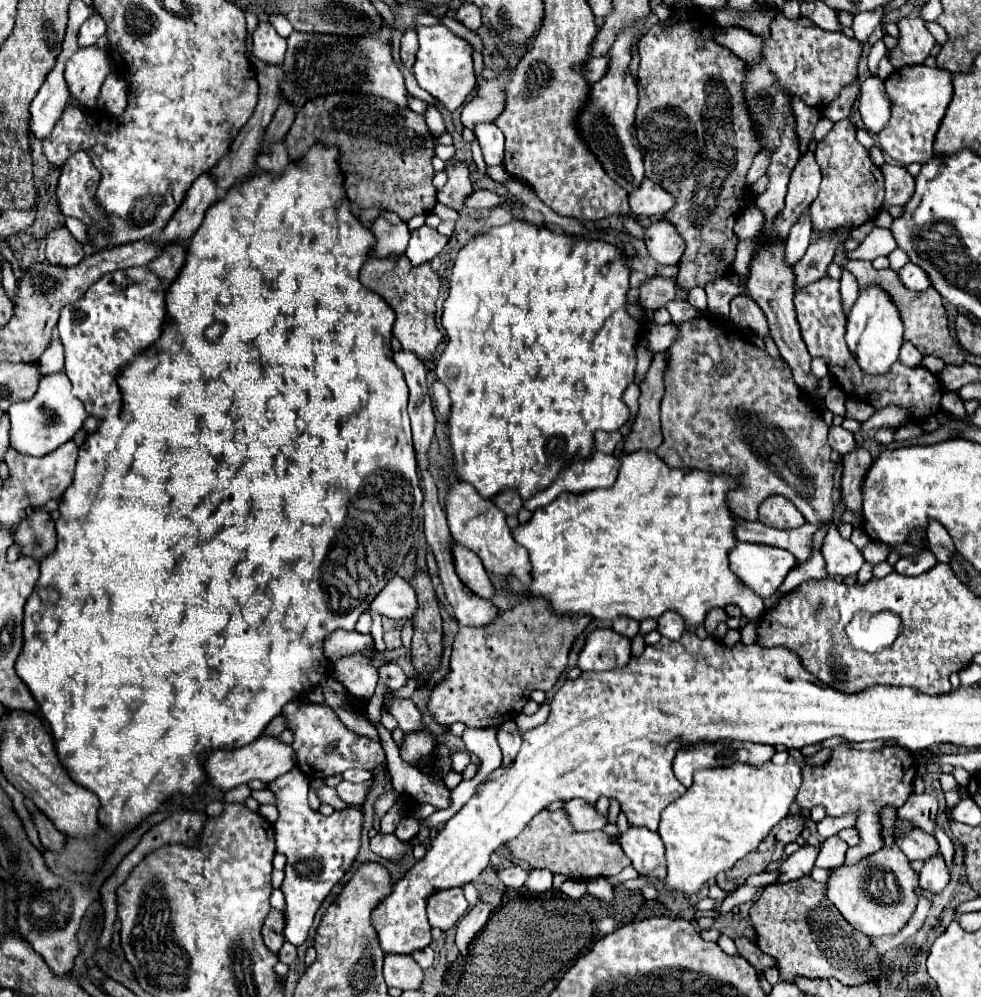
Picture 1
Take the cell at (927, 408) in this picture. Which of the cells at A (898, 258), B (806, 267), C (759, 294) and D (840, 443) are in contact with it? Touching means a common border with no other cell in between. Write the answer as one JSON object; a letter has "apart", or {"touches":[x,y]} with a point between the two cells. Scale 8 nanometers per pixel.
{"A":"apart","B":{"touches":[812,282]},"C":{"touches":[799,326]},"D":"apart"}

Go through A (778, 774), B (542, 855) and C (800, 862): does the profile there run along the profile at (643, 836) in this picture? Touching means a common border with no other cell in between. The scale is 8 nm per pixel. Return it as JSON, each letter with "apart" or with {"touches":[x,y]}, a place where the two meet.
{"A":{"touches":[664,853]},"B":{"touches":[625,854]},"C":"apart"}

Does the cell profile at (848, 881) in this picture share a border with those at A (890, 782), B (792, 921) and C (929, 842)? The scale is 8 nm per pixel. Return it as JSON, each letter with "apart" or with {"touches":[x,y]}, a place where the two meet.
{"A":{"touches":[863,859]},"B":{"touches":[842,914]},"C":{"touches":[902,852]}}

